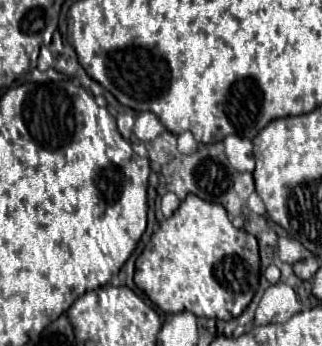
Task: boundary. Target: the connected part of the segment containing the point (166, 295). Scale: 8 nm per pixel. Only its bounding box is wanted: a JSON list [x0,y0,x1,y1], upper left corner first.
[134,195,260,319]

